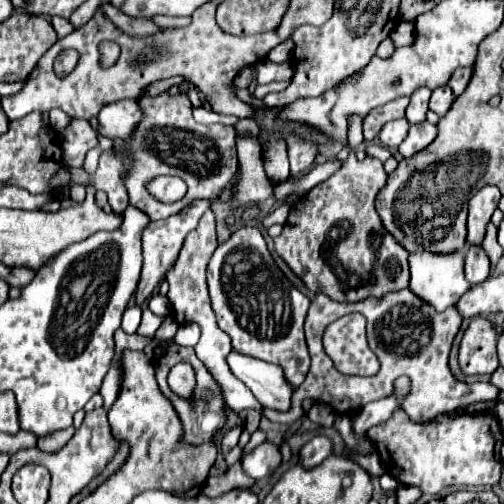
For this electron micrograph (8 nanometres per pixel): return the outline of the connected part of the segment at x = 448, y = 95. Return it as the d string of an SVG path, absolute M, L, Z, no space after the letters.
M441 86L437 90L433 90L431 94L431 100L429 100L429 108L439 114L439 116L445 116L447 110L451 108L455 96L453 96L453 90L449 90L449 86Z

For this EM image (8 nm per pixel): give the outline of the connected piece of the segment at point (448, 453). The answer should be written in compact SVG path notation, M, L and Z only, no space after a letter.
M395 410L387 422L369 428L367 438L377 448L377 454L381 456L385 470L397 482L405 486L417 486L423 494L439 494L445 486L451 486L451 484L463 484L467 487L493 487L499 484L503 464L499 456L499 448L501 448L499 436L493 436L493 422L495 426L499 426L497 418L493 420L493 414L489 412L489 414L463 414L461 418L451 418L451 420L441 418L441 422L419 424L419 422L413 422L405 414L405 410Z

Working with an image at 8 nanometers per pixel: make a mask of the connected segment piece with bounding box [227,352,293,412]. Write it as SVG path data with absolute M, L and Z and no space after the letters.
M231 352L227 356L227 364L231 372L241 382L245 382L245 386L253 392L253 396L259 400L263 408L279 412L289 410L293 386L289 386L289 380L285 378L279 366L237 352Z

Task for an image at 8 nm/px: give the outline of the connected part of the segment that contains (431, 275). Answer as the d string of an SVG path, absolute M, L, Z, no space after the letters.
M413 252L409 254L409 266L411 266L411 284L409 290L417 294L423 302L429 302L437 312L447 310L449 306L455 306L457 300L471 288L471 284L463 276L463 256L459 252L455 254L433 254L433 252Z

